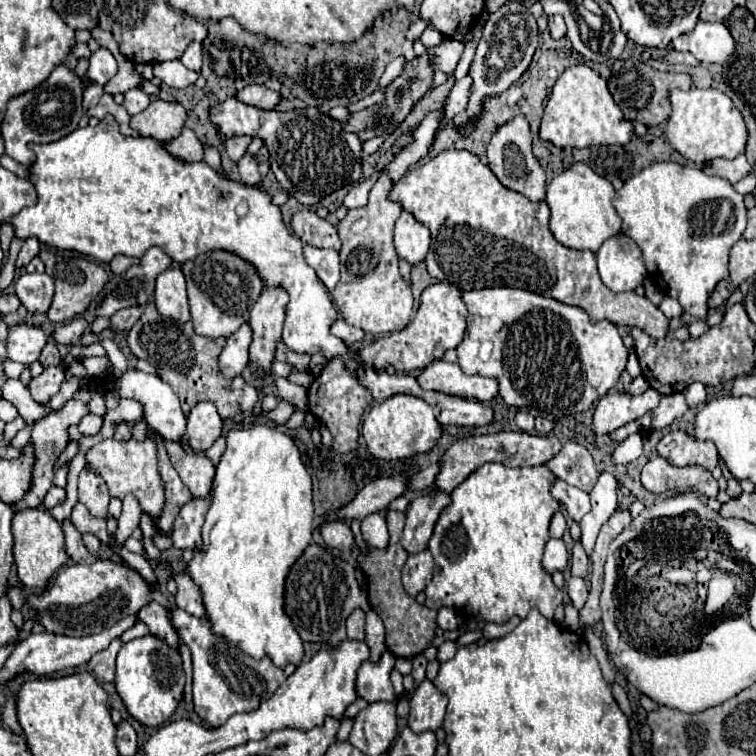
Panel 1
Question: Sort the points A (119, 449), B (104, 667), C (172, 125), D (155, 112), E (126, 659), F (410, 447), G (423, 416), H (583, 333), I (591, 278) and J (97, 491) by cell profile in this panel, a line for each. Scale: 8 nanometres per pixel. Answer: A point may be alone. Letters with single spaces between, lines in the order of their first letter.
A
B
C D
E
F G
H
I
J

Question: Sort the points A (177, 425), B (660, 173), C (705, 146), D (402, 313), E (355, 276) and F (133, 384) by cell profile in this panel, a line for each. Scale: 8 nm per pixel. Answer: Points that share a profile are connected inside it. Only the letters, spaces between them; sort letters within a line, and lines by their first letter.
A F
B
C
D E

